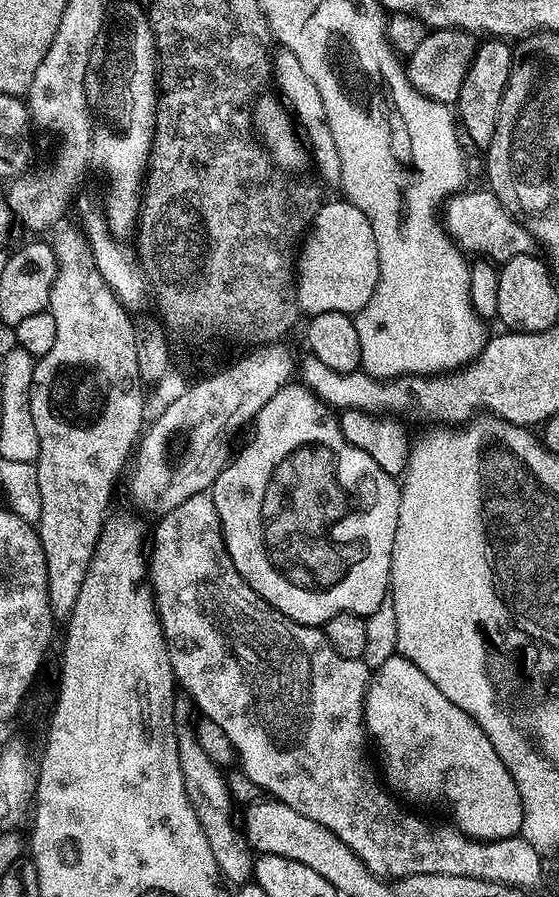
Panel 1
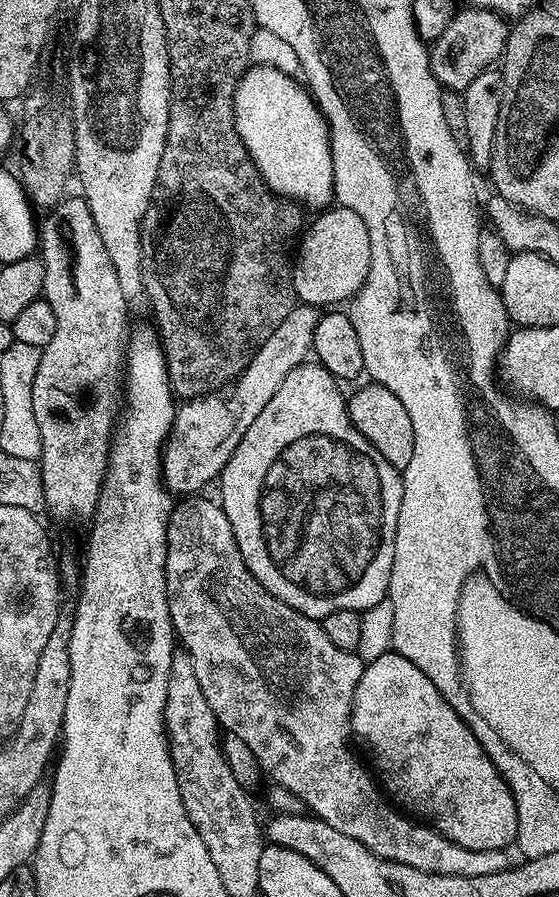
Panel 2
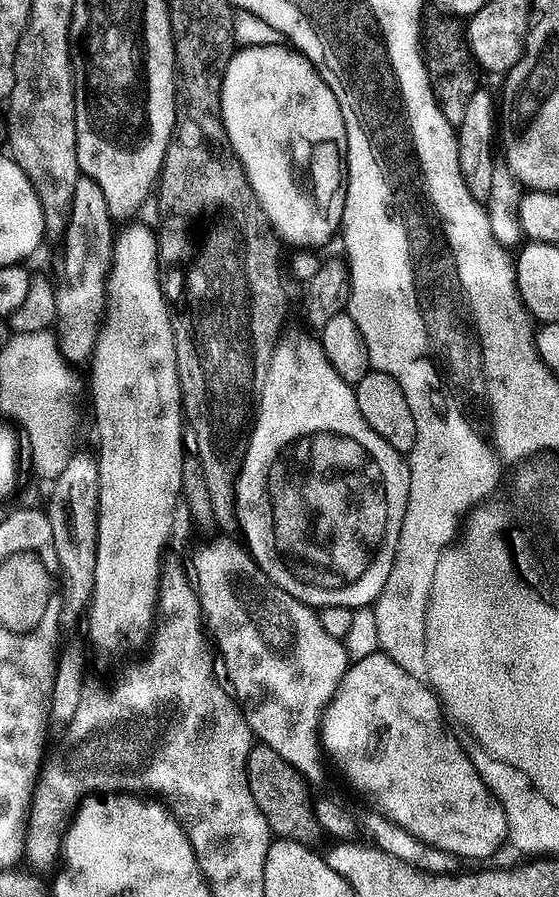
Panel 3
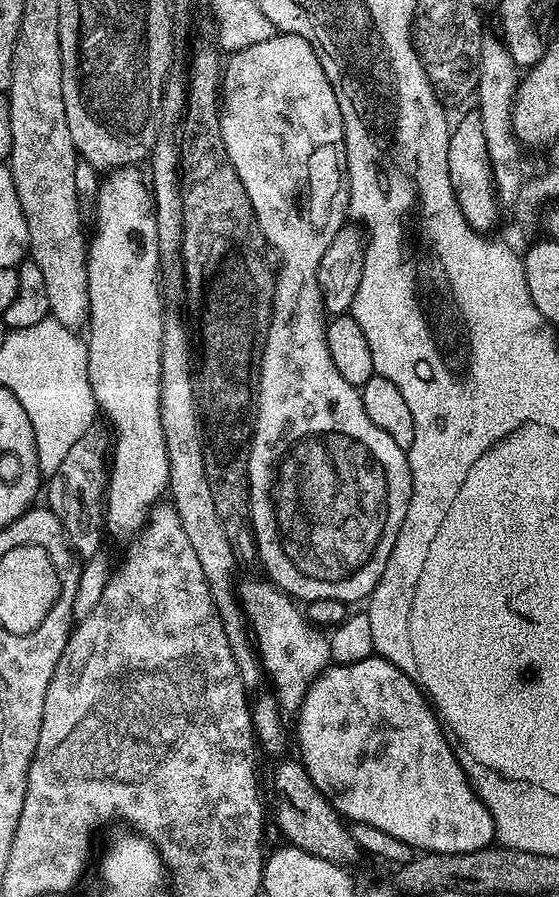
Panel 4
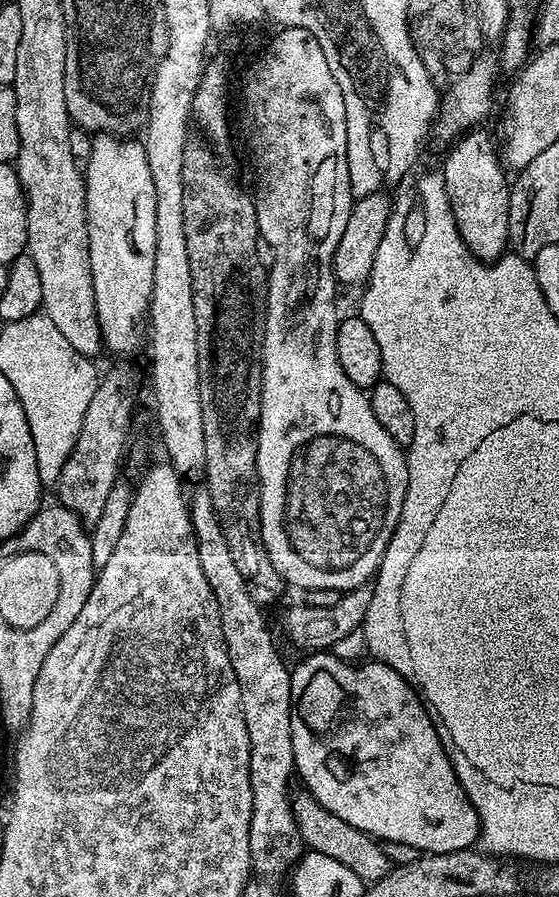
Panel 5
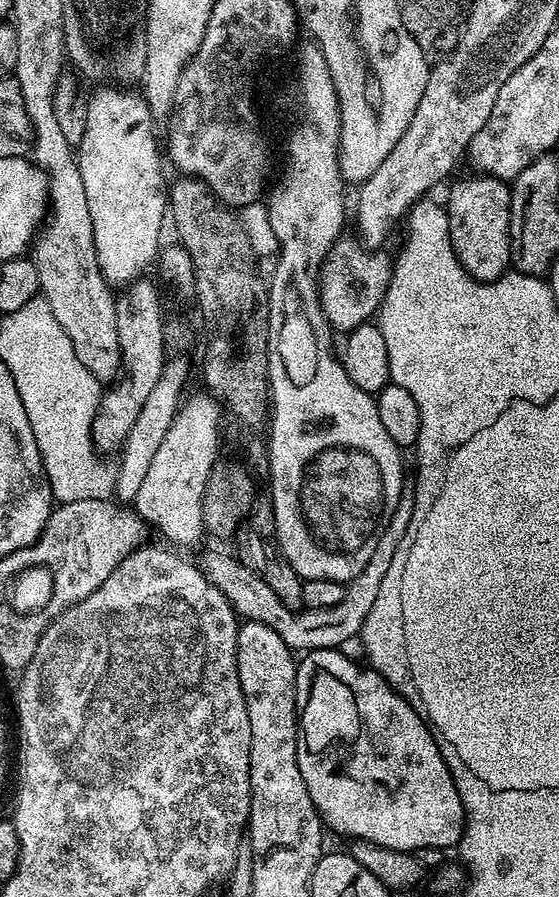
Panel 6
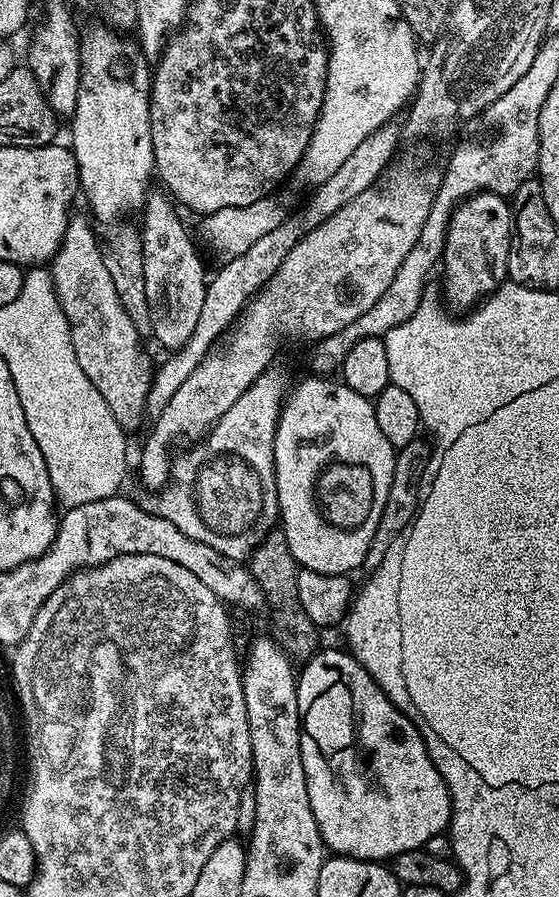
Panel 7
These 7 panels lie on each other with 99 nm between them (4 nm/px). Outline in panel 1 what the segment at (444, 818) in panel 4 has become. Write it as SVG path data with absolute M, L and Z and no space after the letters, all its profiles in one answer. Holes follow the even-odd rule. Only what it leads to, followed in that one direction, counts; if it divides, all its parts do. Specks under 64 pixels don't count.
M394 655L371 673L365 700L365 727L380 747L380 756L384 759L383 779L397 797L405 801L417 800L420 804L444 803L452 811L455 827L475 840L520 836L524 821L522 798L510 770L506 770L502 758L498 758L494 742L490 742L473 716L454 706L454 702L450 702L450 698L446 698L446 694L442 694L442 690L405 656Z

